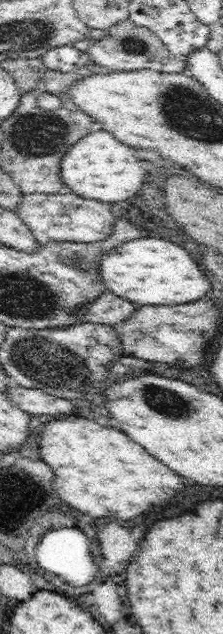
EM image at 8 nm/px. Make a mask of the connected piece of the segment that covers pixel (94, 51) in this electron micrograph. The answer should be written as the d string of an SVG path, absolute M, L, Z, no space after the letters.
M130 19L108 26L105 35L89 45L86 52L96 65L118 71L156 70L164 73L183 73L187 70L184 57L172 55L150 29L136 26Z

